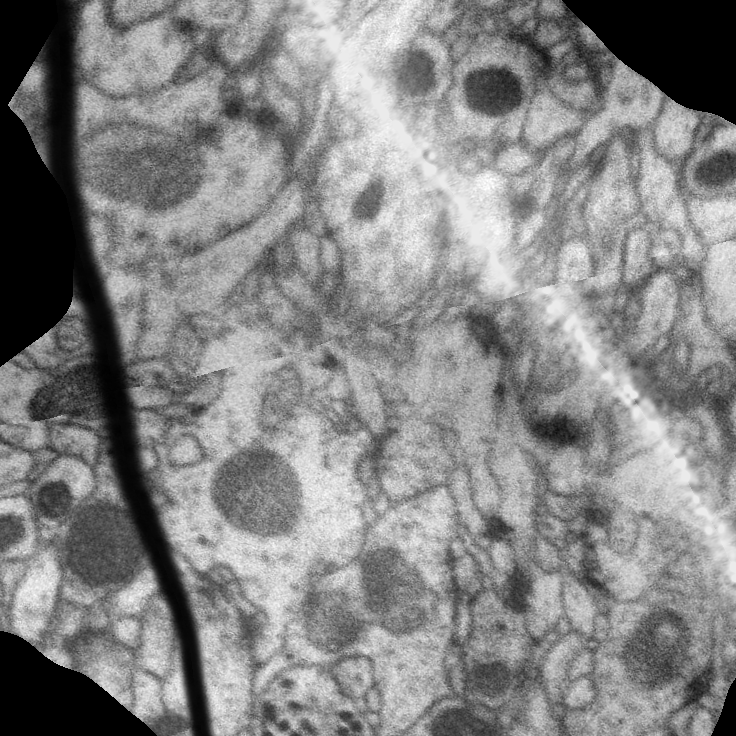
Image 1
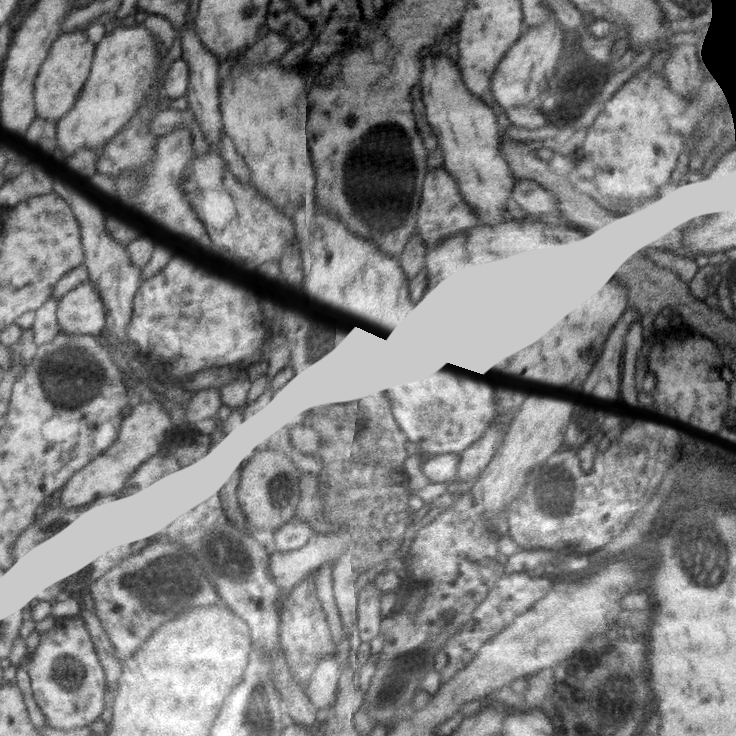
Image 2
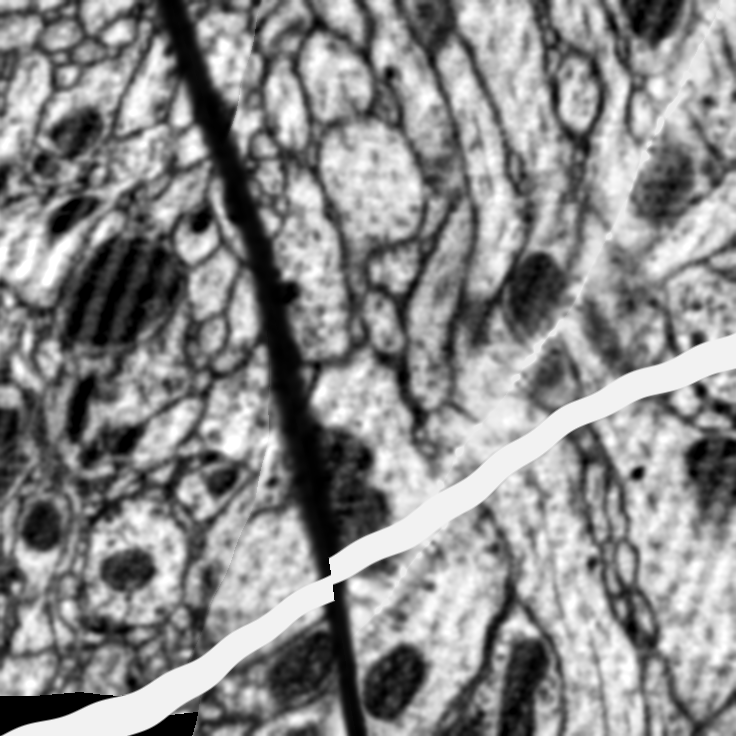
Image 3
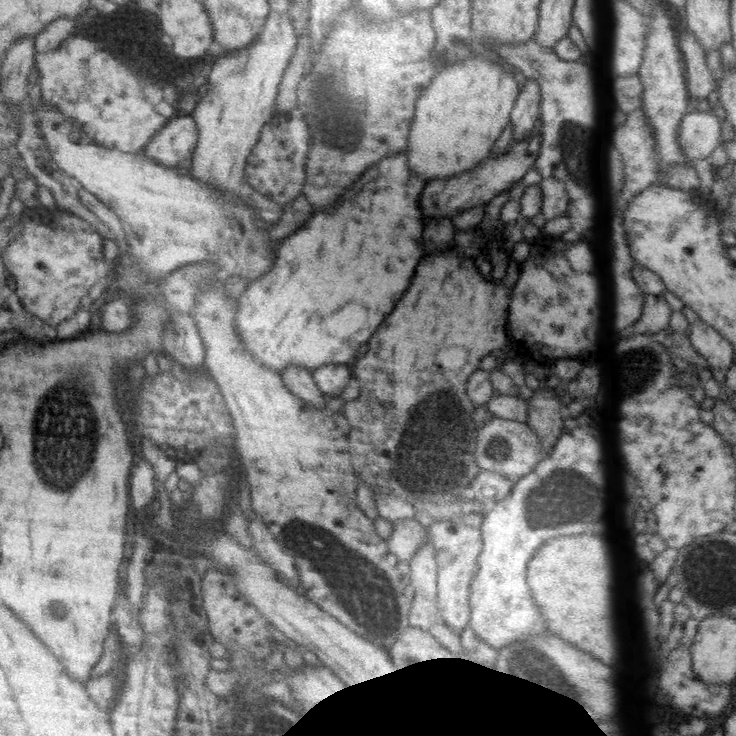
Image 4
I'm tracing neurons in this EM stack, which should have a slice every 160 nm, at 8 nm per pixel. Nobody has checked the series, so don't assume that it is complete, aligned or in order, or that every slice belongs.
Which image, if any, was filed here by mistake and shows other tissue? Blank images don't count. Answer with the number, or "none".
1

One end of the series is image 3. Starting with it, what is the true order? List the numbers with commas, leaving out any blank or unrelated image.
3, 4, 2

